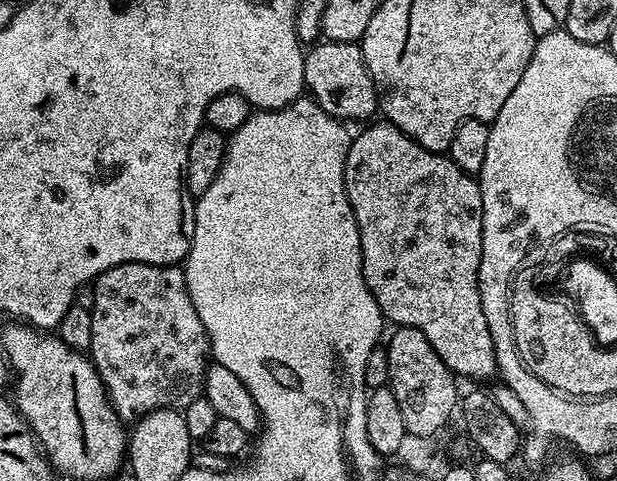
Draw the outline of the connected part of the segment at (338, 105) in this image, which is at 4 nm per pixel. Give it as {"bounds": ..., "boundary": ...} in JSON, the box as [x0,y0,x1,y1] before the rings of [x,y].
{"bounds":[305,41,378,119],"boundary":[[[318,41],[305,50],[305,89],[314,102],[333,118],[372,119],[378,113],[377,89],[363,60],[360,45],[355,42]]]}

